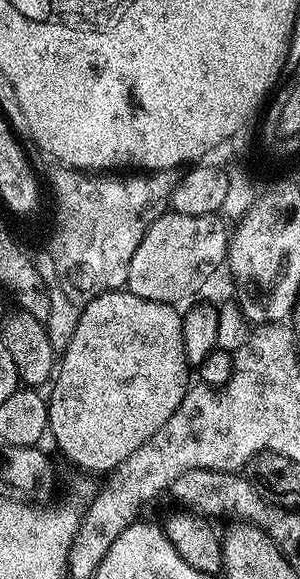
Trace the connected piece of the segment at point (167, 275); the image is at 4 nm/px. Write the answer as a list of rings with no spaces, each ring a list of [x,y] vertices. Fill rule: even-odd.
[[[174,211],[156,217],[145,231],[137,251],[133,251],[126,292],[141,295],[141,299],[168,303],[194,298],[200,282],[227,261],[229,227],[227,231],[221,218],[213,213],[185,215]]]

